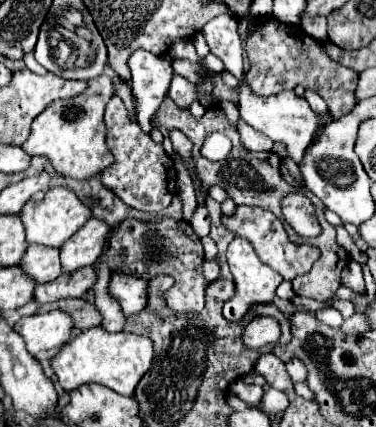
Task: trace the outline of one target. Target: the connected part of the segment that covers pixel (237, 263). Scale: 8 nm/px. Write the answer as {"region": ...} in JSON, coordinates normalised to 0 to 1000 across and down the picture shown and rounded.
{"region":[[[622,557],[612,567],[612,576],[606,576],[606,623],[612,623],[612,637],[622,646],[628,670],[622,670],[622,698],[596,707],[596,731],[590,735],[596,735],[596,745],[606,754],[638,754],[660,735],[660,726],[670,717],[713,712],[713,707],[729,703],[734,674],[750,660],[750,651],[729,632],[718,632],[718,623],[691,614],[691,604],[681,600],[676,581],[649,557]]]}

